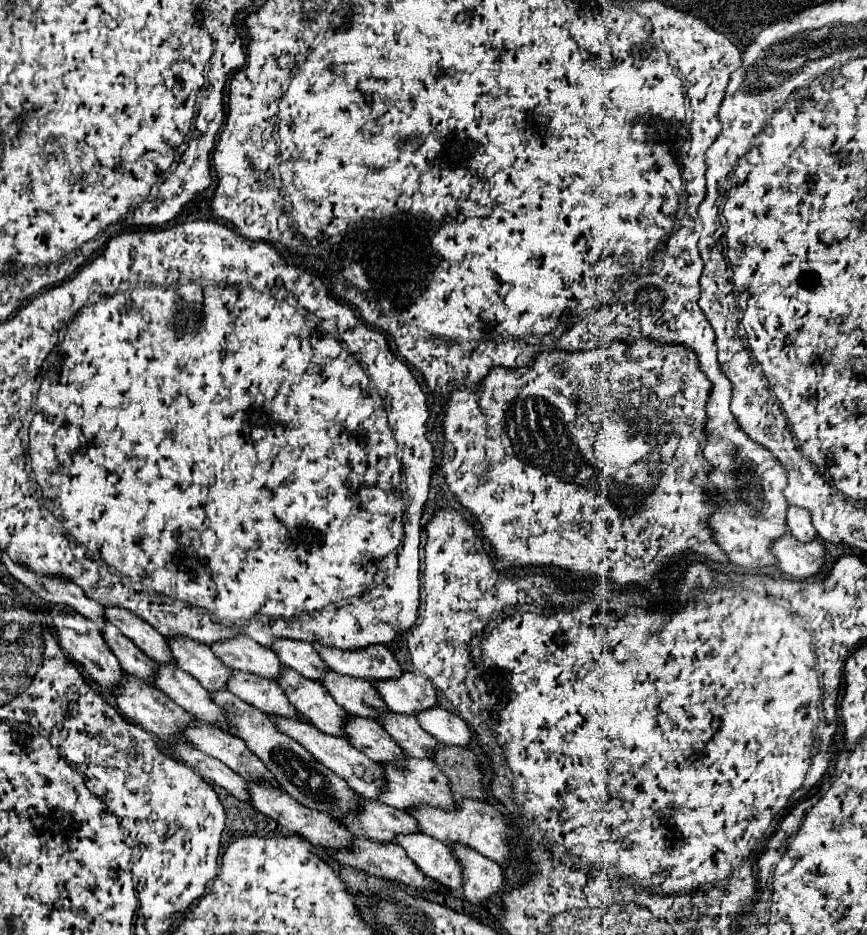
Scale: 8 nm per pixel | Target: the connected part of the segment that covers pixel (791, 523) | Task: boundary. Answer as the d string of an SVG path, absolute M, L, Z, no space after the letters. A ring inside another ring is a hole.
M796 506L788 508L788 528L792 536L800 542L810 542L816 538L810 514L804 508L796 508Z

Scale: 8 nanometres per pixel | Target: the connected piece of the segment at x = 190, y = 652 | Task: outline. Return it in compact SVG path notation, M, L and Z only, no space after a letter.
M186 638L168 640L168 642L176 658L176 666L194 676L208 692L218 692L228 688L232 670L226 668L208 646Z

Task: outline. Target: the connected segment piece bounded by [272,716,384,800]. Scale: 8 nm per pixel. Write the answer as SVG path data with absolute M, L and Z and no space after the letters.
M272 718L276 722L276 726L280 728L280 732L292 736L296 742L300 742L316 760L320 760L324 766L328 766L330 770L334 770L338 776L342 776L350 788L354 788L358 794L362 794L368 800L378 800L378 788L384 788L384 776L382 776L382 768L378 768L376 762L372 762L368 756L364 756L362 752L358 752L346 738L334 738L330 734L320 732L314 724L308 722L298 722L298 720L288 720L288 718Z

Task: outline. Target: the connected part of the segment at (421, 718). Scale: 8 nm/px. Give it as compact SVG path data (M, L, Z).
M440 706L418 712L418 722L442 744L468 746L472 740L472 730L468 728L468 724Z

